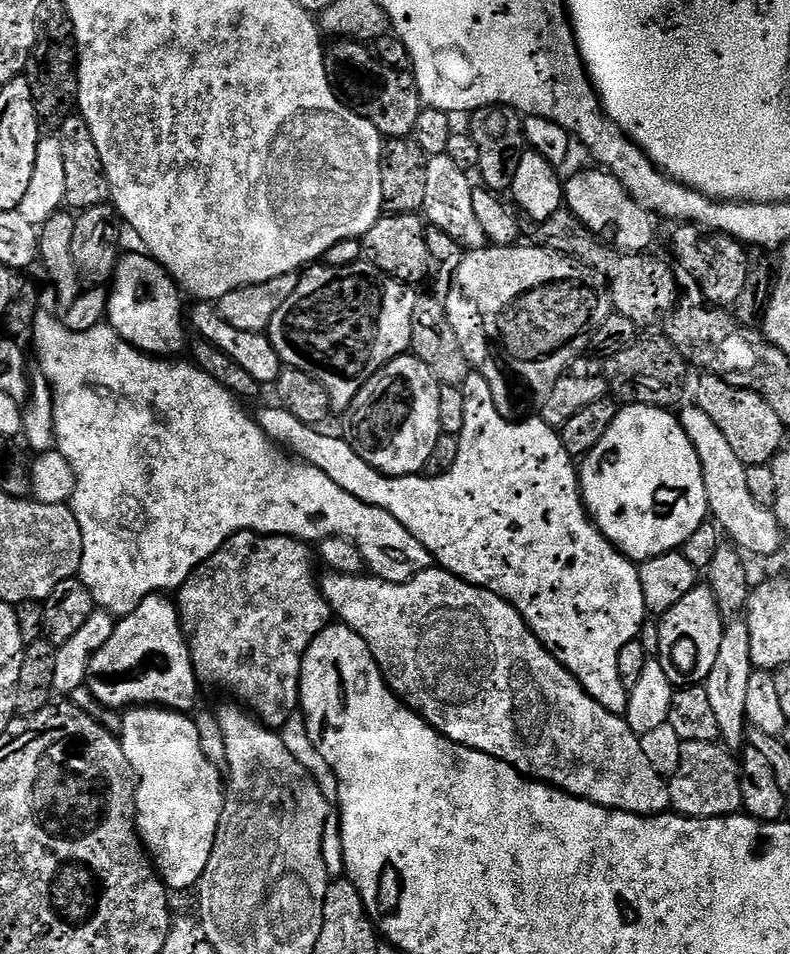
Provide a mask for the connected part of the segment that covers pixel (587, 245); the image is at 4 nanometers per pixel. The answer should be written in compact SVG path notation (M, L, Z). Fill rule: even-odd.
M567 210L554 213L550 218L539 221L535 225L535 243L549 252L559 252L561 256L568 257L585 268L591 268L607 282L610 288L610 304L612 308L630 318L637 326L656 324L668 319L669 314L678 303L678 288L676 292L676 276L672 268L664 260L659 260L653 254L643 252L621 252L620 249L611 247L603 240L593 236L592 231L574 214Z

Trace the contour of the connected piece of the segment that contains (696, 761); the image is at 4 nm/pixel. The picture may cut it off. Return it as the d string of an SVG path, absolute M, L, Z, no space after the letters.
M683 742L682 758L678 762L678 770L670 777L672 790L672 808L681 816L693 816L699 820L715 816L735 816L743 809L742 786L740 785L740 769L733 753L719 743Z

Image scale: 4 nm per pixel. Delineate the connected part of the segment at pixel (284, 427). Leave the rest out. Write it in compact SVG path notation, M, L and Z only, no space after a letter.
M469 371L468 376L464 379L462 391L466 398L466 426L462 426L458 437L460 441L458 462L454 462L454 466L449 472L441 476L425 476L423 474L414 476L383 476L378 470L374 470L374 466L370 466L353 450L347 439L340 437L339 440L336 436L327 436L326 433L320 432L324 430L319 427L304 424L298 418L294 418L294 414L290 414L288 409L283 406L262 409L260 416L258 415L258 423L269 440L283 446L285 449L293 448L300 455L297 457L303 463L310 468L322 470L326 474L326 478L330 478L330 482L335 482L337 486L342 486L342 490L346 490L346 494L354 494L354 498L358 498L367 504L378 506L382 510L386 510L386 514L398 518L398 522L402 522L402 526L406 526L406 530L410 530L410 534L414 534L414 538L418 538L418 542L422 542L422 546L426 546L426 550L432 555L433 561L443 568L444 571L452 572L460 580L473 584L476 588L490 590L494 594L501 596L506 602L510 602L516 607L518 614L522 614L522 618L528 623L533 634L543 642L545 648L551 652L560 665L579 682L581 688L586 690L586 694L590 694L590 698L594 698L614 715L624 716L628 710L629 689L624 688L622 686L622 678L618 678L618 650L622 650L622 646L626 646L626 642L639 637L640 628L646 619L640 569L624 553L617 550L601 534L600 529L592 523L592 518L588 515L588 509L584 506L584 498L580 495L580 477L577 465L574 463L572 455L566 450L566 446L562 446L559 431L548 425L545 420L539 418L524 420L521 424L515 424L515 419L501 414L496 408L490 386L481 372Z

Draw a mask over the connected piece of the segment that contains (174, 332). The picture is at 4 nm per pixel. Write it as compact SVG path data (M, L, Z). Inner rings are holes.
M124 252L117 259L116 271L110 277L110 297L108 305L107 323L130 346L137 348L139 352L145 352L147 356L157 358L176 358L184 348L184 324L186 328L186 308L180 301L181 289L175 280L157 260L153 260L147 254L134 254Z

